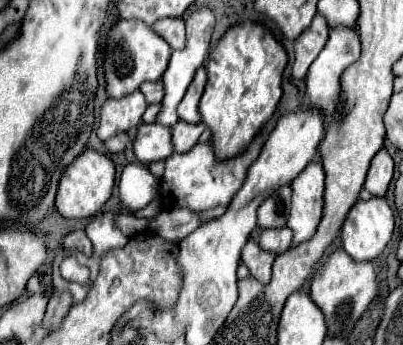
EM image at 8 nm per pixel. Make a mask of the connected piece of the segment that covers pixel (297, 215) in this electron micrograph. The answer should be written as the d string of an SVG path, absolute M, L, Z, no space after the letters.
M314 159L306 169L292 181L292 209L288 227L294 231L292 247L308 241L322 219L324 211L324 181L326 173L320 159Z

